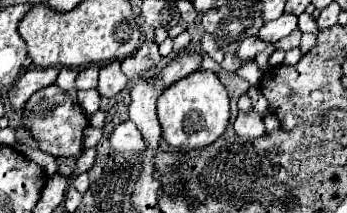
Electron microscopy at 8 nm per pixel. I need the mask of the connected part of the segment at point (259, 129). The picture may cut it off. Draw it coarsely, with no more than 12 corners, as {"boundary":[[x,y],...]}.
{"boundary":[[238,113],[234,133],[262,137],[266,133],[262,115]]}

